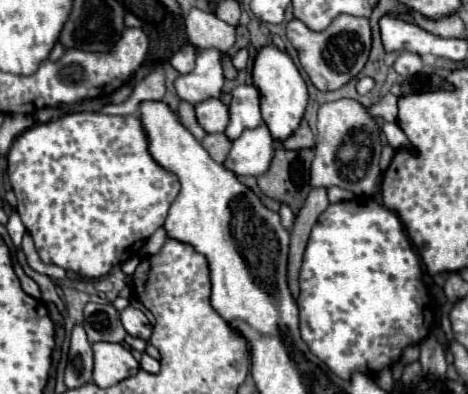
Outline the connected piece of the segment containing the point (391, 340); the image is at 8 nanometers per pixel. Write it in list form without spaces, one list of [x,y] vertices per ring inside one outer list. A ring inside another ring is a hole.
[[[356,196],[346,202],[330,204],[312,228],[304,264],[300,270],[300,330],[310,352],[318,356],[334,374],[350,378],[354,370],[374,376],[386,366],[398,362],[408,344],[416,344],[430,334],[434,320],[428,288],[422,280],[422,266],[412,252],[410,240],[396,212],[384,208],[370,196]]]

